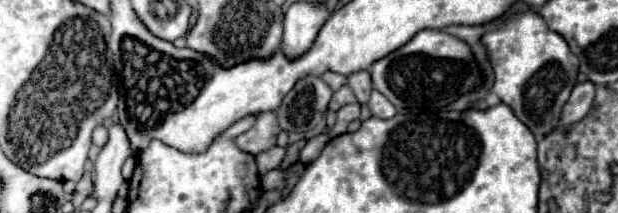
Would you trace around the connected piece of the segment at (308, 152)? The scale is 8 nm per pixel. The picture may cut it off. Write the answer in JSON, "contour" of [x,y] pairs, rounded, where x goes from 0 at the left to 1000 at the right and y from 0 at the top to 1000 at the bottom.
{"contour":[[[519,624],[519,634],[506,643],[506,653],[500,653],[497,681],[487,700],[487,756],[497,775],[497,765],[503,765],[510,737],[516,737],[516,718],[519,718],[519,700],[526,690],[529,662],[532,662],[532,634],[529,634],[529,624]]]}

